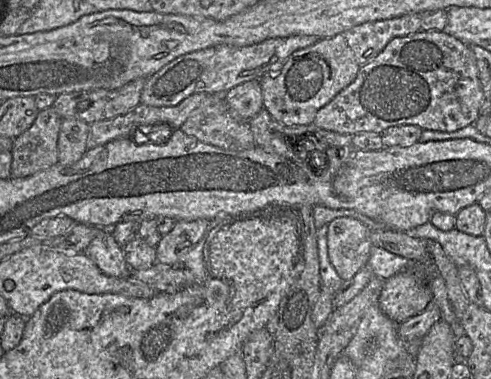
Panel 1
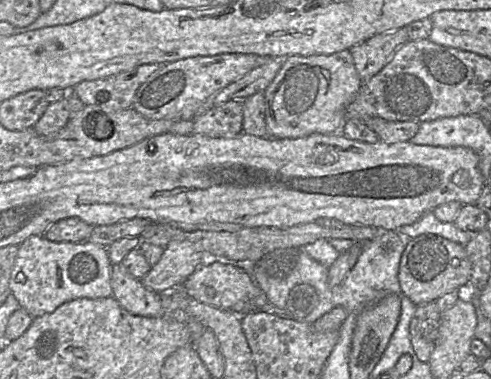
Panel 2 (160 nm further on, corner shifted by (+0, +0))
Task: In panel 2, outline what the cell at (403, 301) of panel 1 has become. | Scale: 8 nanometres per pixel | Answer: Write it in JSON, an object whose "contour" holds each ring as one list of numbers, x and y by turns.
{"contour":[[422,234,411,238,402,253,398,280,401,295,408,297,416,306,436,301,452,290,468,283,472,272,465,245,435,234]]}

